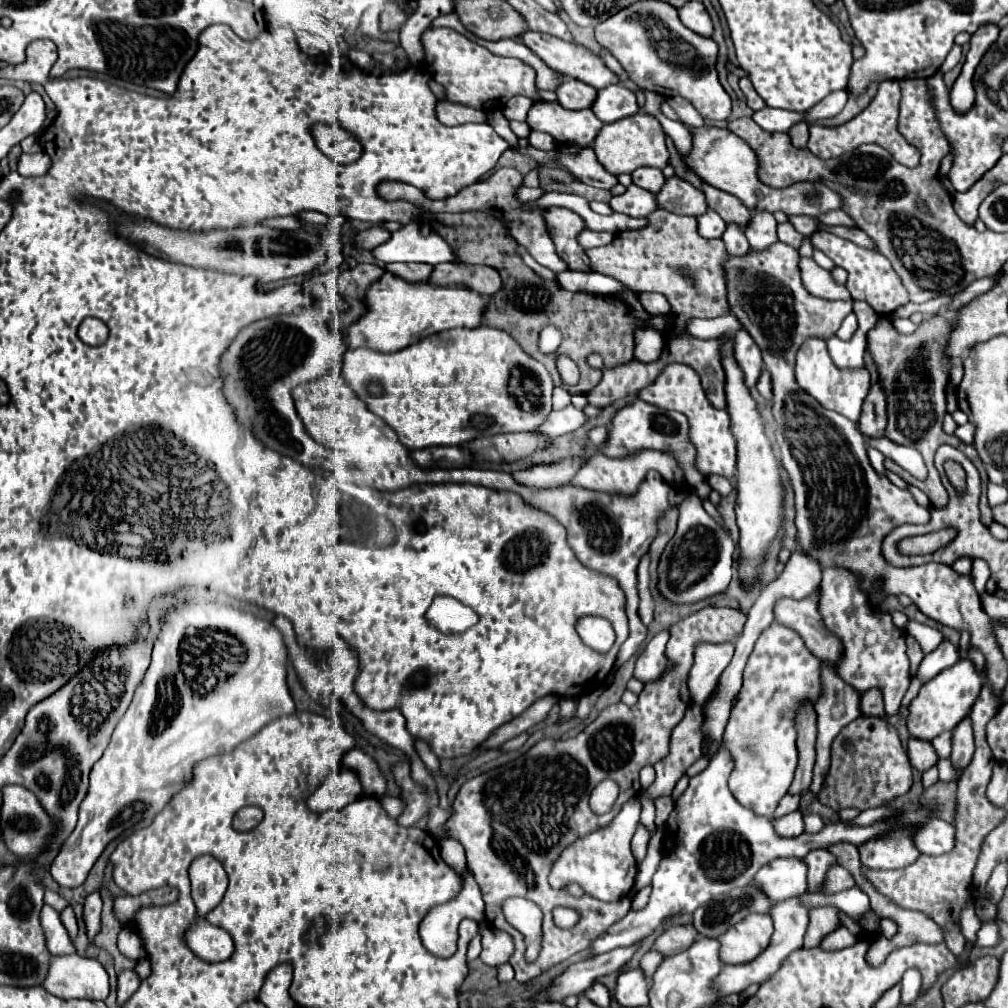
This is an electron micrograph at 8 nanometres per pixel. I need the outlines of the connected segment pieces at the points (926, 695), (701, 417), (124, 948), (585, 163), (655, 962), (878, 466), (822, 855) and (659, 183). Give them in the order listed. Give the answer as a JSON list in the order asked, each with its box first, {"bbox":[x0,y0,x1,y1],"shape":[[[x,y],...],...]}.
[{"bbox":[908,658,984,740],"shape":[[[966,658],[958,660],[952,668],[940,672],[934,680],[928,680],[920,688],[920,694],[912,700],[910,716],[908,716],[910,734],[914,738],[932,740],[946,730],[954,730],[958,726],[958,722],[970,714],[982,686],[984,686],[984,682],[982,682],[982,676],[976,670],[976,666]]]},{"bbox":[638,364,736,480],"shape":[[[666,364],[666,368],[660,372],[656,382],[648,388],[644,388],[638,394],[641,400],[670,410],[680,410],[688,416],[690,422],[690,442],[696,446],[696,464],[698,470],[706,476],[720,474],[728,480],[736,474],[736,458],[734,458],[734,436],[730,434],[730,416],[726,410],[714,410],[710,402],[706,402],[706,394],[700,386],[698,374],[686,366],[686,364]]]},{"bbox":[117,926,146,960],"shape":[[[126,926],[118,935],[117,946],[124,956],[132,958],[132,960],[140,960],[146,956],[146,950],[136,934],[136,930],[132,930],[130,926]]]},{"bbox":[558,148,618,190],"shape":[[[584,148],[580,154],[572,156],[572,154],[562,154],[558,152],[558,162],[562,166],[566,166],[580,182],[588,184],[588,186],[596,186],[596,188],[604,188],[610,190],[612,186],[618,184],[618,178],[614,174],[610,174],[596,158],[592,148]]]},{"bbox":[640,950,664,980],"shape":[[[650,950],[650,952],[642,958],[640,966],[642,966],[642,970],[646,970],[646,978],[652,980],[652,974],[656,972],[656,968],[660,966],[662,960],[664,960],[664,956],[662,956],[660,952],[656,952],[656,950]]]},{"bbox":[868,448,886,476],"shape":[[[870,448],[870,450],[868,450],[868,458],[870,458],[872,468],[874,468],[880,476],[886,476],[886,468],[884,468],[884,454],[878,452],[876,448]]]},{"bbox":[806,850,836,890],"shape":[[[812,850],[806,856],[808,864],[808,890],[818,890],[818,882],[822,882],[822,874],[826,874],[826,866],[836,862],[836,858],[828,850]]]},{"bbox":[632,168,666,194],"shape":[[[638,168],[632,172],[632,182],[640,188],[646,188],[652,194],[658,194],[660,188],[664,186],[666,178],[664,178],[662,170],[658,170],[658,168]]]}]

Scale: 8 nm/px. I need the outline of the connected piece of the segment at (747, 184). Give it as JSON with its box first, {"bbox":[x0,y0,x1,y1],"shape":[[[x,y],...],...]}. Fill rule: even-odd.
{"bbox":[686,126,844,218],"shape":[[[702,126],[702,128],[692,128],[692,138],[694,138],[694,148],[688,154],[686,162],[694,168],[694,172],[714,188],[720,188],[728,194],[734,194],[736,198],[742,200],[742,204],[748,210],[782,210],[788,216],[810,216],[818,218],[820,214],[826,214],[830,210],[840,210],[844,206],[842,196],[834,190],[830,190],[822,182],[796,182],[788,188],[770,188],[760,182],[758,170],[760,162],[756,152],[736,134],[732,134],[726,128],[716,128],[716,126]]]}

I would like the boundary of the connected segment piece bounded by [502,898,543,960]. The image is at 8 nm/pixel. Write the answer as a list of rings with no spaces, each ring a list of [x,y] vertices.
[[[508,898],[502,910],[506,920],[526,938],[526,960],[536,960],[542,938],[543,913],[539,906],[525,898]]]

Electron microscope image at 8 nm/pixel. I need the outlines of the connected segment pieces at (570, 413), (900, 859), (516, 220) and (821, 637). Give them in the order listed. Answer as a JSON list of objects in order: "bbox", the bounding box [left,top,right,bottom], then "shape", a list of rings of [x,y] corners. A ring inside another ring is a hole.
[{"bbox":[538,404,588,438],"shape":[[[570,404],[564,410],[550,412],[550,418],[538,430],[542,430],[542,434],[550,434],[550,438],[556,438],[556,436],[570,434],[570,432],[578,430],[580,426],[586,424],[586,420],[588,420],[588,416],[580,408],[574,408]]]},{"bbox":[860,834,918,870],"shape":[[[894,834],[894,838],[882,838],[882,842],[866,842],[866,846],[860,846],[862,866],[870,870],[904,868],[918,856],[918,850],[910,846],[910,838],[906,838],[906,834]]]},{"bbox":[378,168,568,274],"shape":[[[500,168],[496,170],[490,178],[476,182],[470,186],[466,186],[455,196],[444,198],[444,200],[426,200],[424,194],[404,182],[394,182],[394,180],[386,180],[378,186],[378,196],[384,200],[408,200],[412,204],[424,206],[430,212],[466,212],[466,211],[480,211],[498,218],[506,228],[508,234],[516,240],[522,242],[522,246],[526,246],[526,250],[536,258],[538,264],[550,268],[552,272],[560,274],[564,270],[568,270],[568,264],[556,254],[554,246],[552,246],[552,238],[548,234],[546,228],[546,220],[544,220],[544,208],[532,208],[532,210],[524,210],[524,202],[520,202],[516,198],[516,190],[522,186],[524,176],[516,170],[516,168]],[[406,186],[408,186],[408,194],[406,194]]]},{"bbox":[774,590,842,666],"shape":[[[814,590],[810,596],[802,600],[784,598],[776,602],[774,616],[778,622],[798,630],[798,634],[804,638],[806,646],[816,658],[836,666],[842,658],[842,642],[832,630],[824,626],[822,614],[818,612],[818,604],[820,590]]]}]

